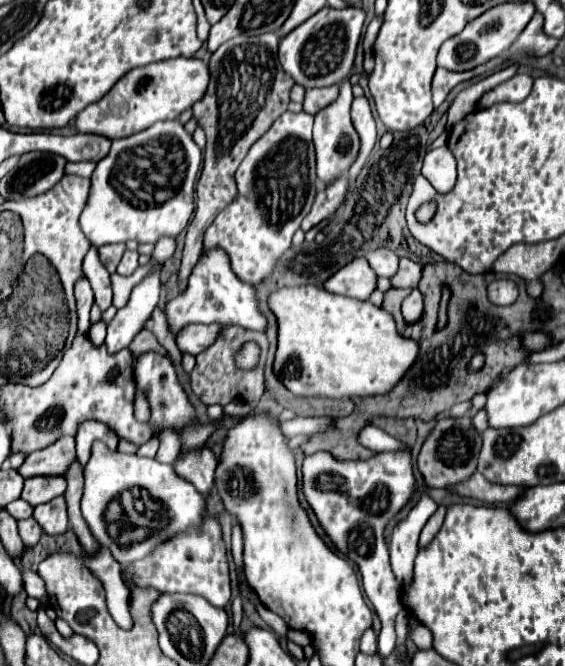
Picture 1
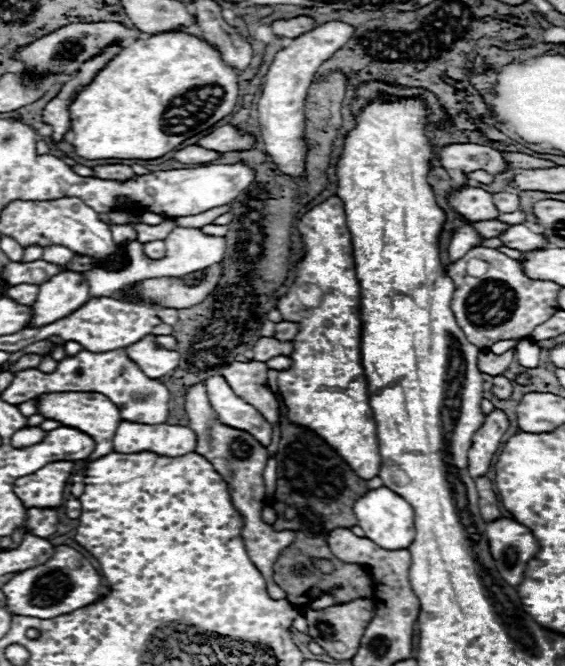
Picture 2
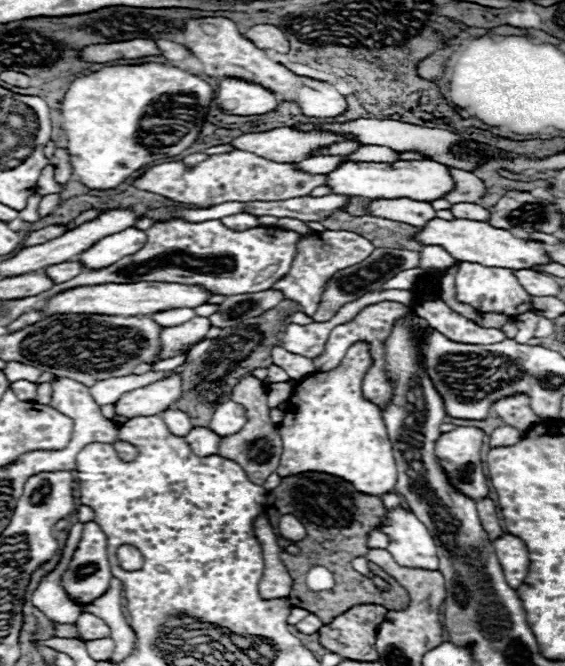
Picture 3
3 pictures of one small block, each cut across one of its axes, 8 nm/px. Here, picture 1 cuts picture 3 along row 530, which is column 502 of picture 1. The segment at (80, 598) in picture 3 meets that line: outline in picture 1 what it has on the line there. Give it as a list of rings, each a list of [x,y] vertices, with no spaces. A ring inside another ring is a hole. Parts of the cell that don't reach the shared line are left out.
[[[516,74],[510,80],[498,84],[496,88],[488,90],[480,98],[480,108],[490,108],[498,102],[522,102],[528,96],[528,88],[532,86],[532,78],[528,74]]]

